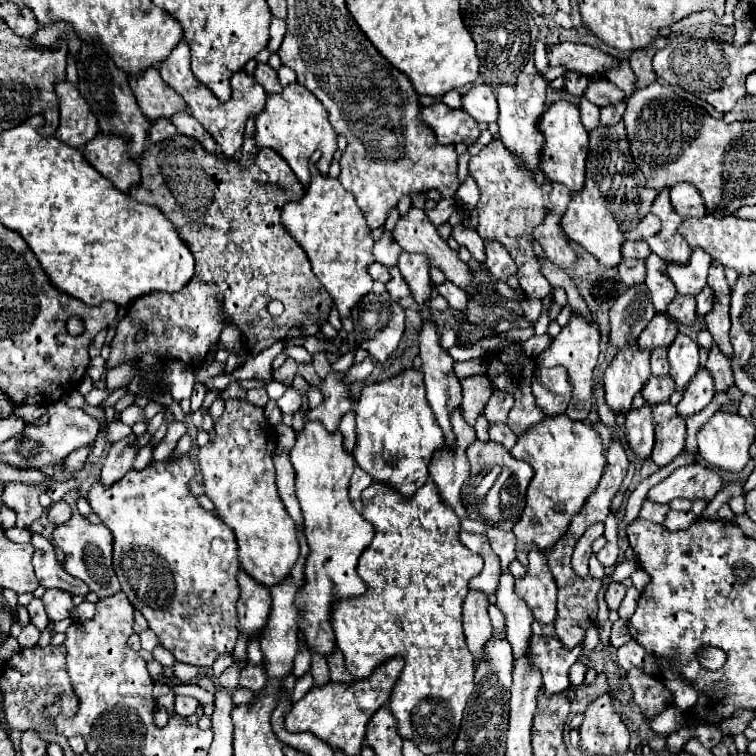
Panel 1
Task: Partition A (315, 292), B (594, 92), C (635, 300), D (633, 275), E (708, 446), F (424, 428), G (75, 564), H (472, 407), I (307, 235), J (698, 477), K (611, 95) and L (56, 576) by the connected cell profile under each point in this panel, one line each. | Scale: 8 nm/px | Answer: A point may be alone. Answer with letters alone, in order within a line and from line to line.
A
B K
C
D
E
F
G
H
I
J
L

